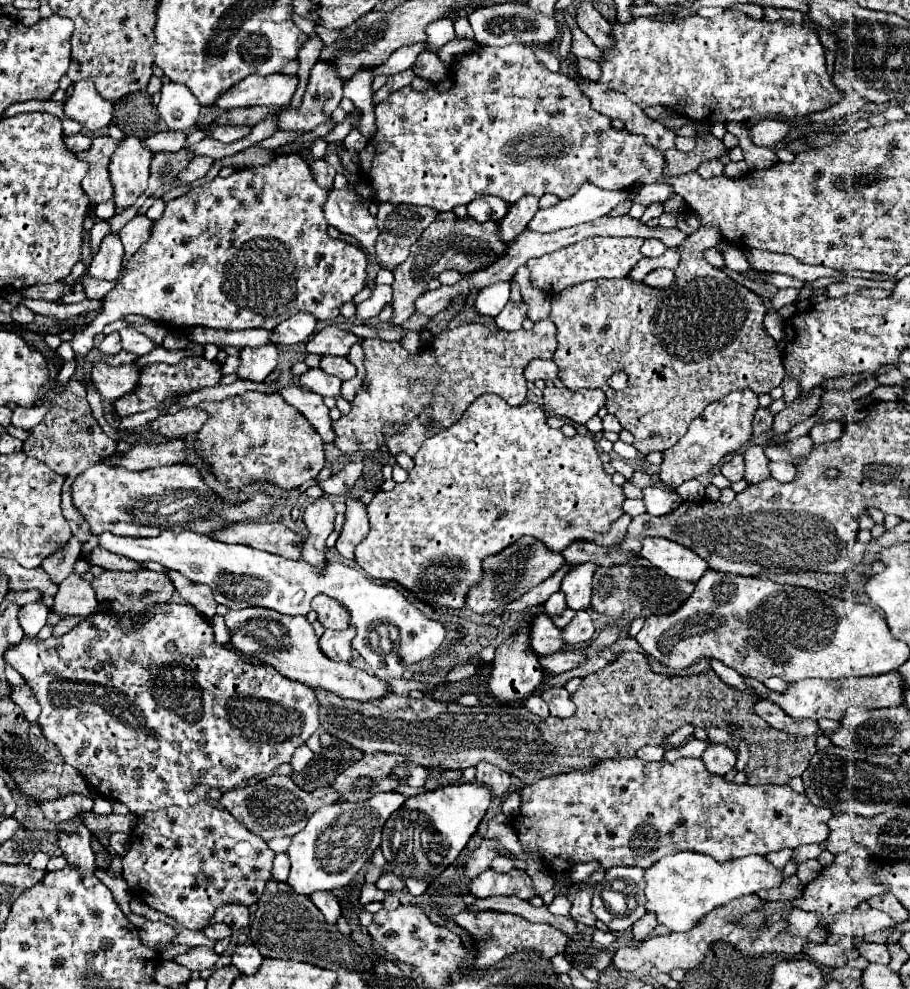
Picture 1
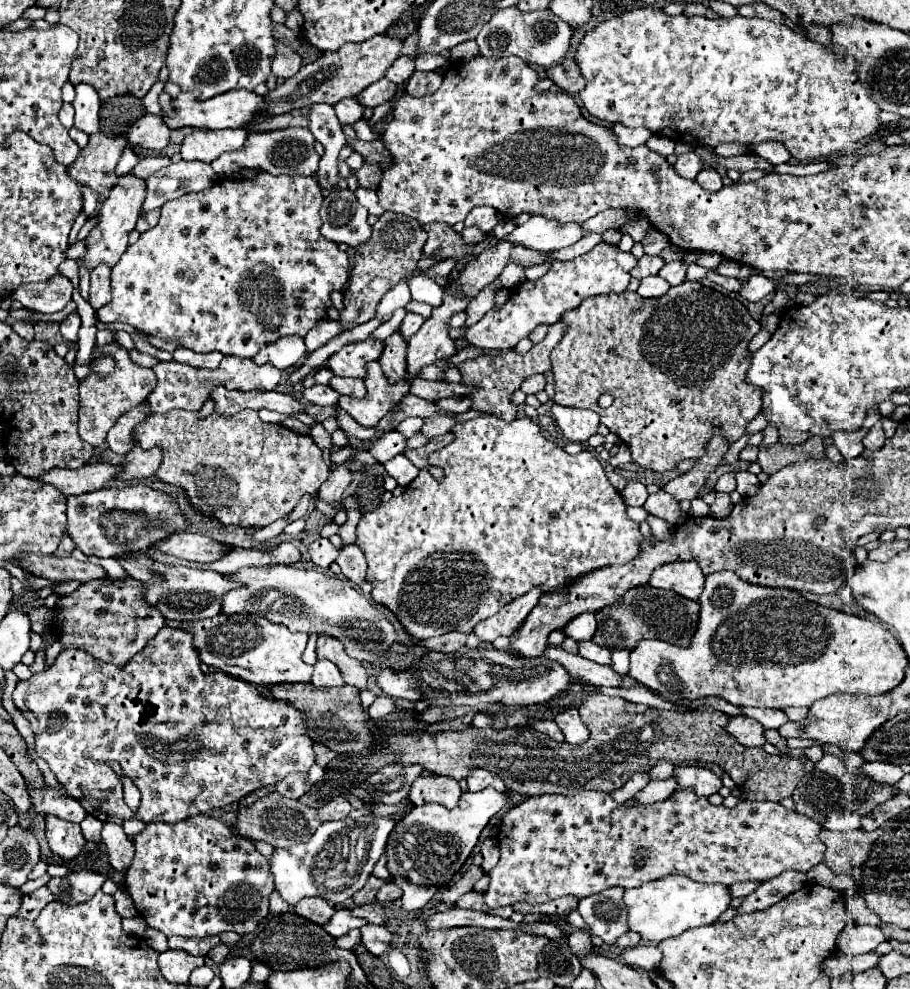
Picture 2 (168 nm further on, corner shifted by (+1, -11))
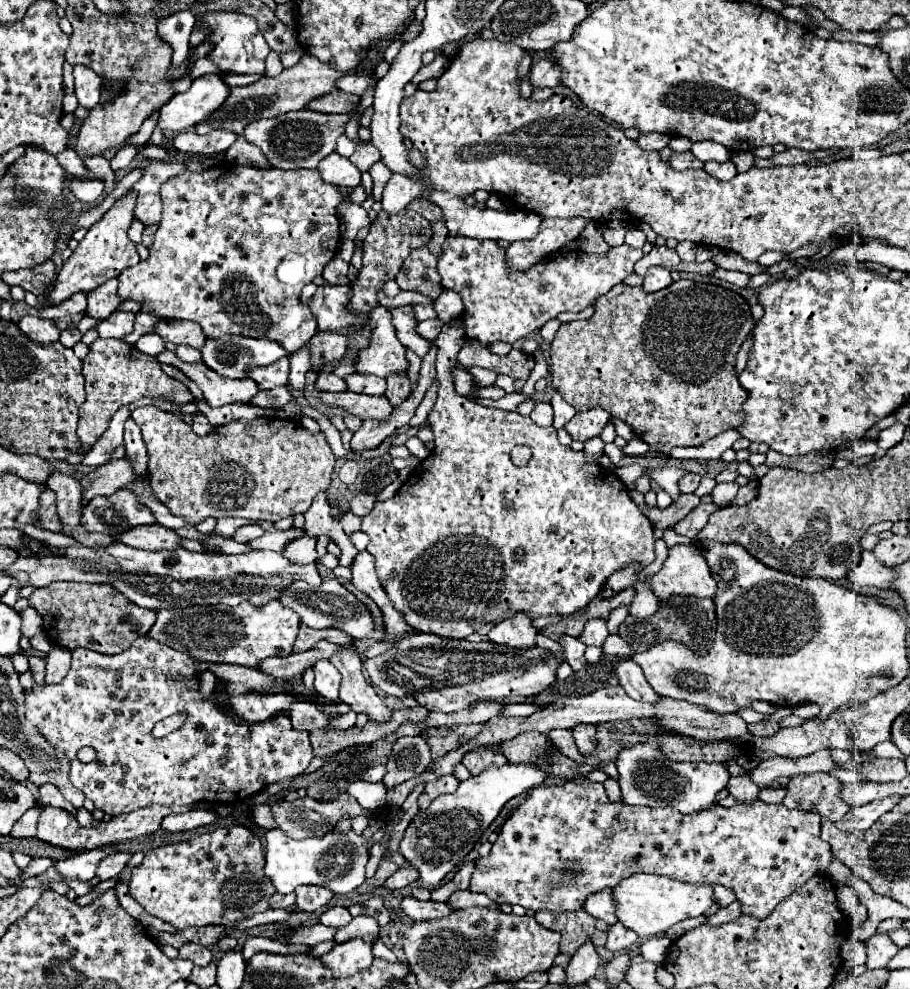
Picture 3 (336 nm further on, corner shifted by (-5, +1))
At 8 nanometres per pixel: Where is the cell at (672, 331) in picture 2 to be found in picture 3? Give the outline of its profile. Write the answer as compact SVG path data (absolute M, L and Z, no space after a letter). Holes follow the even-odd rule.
M678 281L670 287L658 291L658 293L646 293L642 287L628 287L624 283L612 287L606 295L598 297L596 313L588 321L572 321L568 325L560 325L552 347L550 347L550 371L552 371L552 385L560 391L564 401L568 401L576 411L586 411L592 407L600 407L620 419L624 419L632 431L650 445L650 449L672 449L672 447L698 447L706 443L708 439L720 435L722 431L734 429L742 423L742 403L746 401L746 391L740 387L738 377L734 373L734 357L740 349L740 345L746 341L748 333L754 327L750 305L734 291L728 291L720 285L708 285L708 283L694 283L694 281Z

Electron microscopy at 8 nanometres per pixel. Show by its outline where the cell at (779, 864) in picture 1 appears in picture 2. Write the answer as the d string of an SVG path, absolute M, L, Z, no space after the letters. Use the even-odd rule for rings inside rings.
M746 881L746 883L736 883L734 887L730 887L730 891L732 891L734 897L746 897L746 895L750 895L752 891L756 891L758 887L760 887L758 881Z

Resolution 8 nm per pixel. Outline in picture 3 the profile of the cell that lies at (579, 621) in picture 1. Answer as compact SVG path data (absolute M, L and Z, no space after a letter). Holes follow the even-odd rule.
M610 635L606 641L604 641L604 653L606 655L618 655L622 659L630 659L634 655L632 647L620 637L620 635Z

